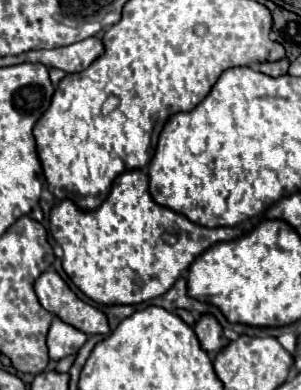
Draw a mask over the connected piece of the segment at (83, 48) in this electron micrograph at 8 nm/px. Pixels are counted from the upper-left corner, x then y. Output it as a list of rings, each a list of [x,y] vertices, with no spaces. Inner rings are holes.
[[[88,37],[68,47],[58,47],[50,51],[26,51],[20,55],[20,63],[44,63],[46,67],[56,67],[66,73],[80,73],[88,69],[102,53],[102,41],[98,37]]]

